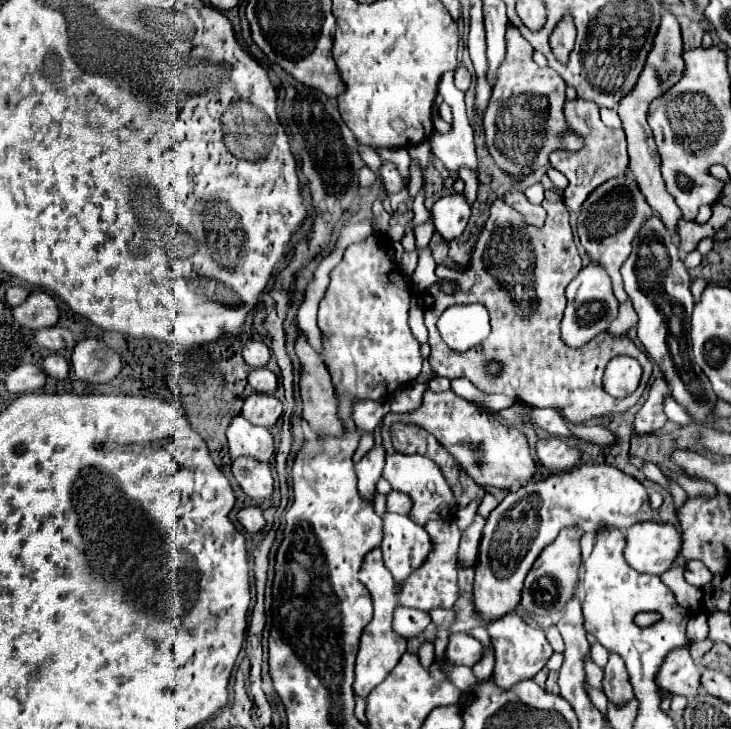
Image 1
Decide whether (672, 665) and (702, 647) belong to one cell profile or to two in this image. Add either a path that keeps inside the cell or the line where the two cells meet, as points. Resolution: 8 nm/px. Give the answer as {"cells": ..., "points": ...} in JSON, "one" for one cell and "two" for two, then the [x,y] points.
{"cells":"two","points":[[692,643],[690,650],[691,655],[693,656],[694,662],[696,662],[696,664],[698,665],[698,668],[701,669]]}

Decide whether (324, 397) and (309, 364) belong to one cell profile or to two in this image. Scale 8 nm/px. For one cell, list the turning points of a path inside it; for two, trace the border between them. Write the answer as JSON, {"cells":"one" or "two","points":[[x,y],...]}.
{"cells":"one","points":[[314,382]]}

